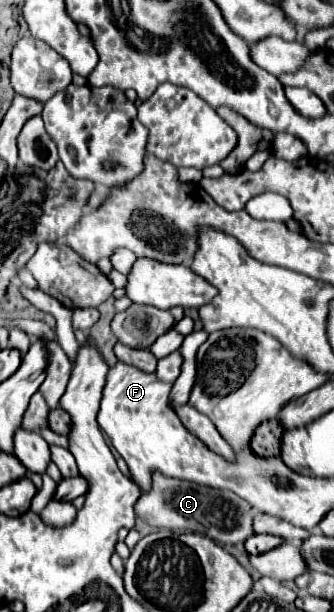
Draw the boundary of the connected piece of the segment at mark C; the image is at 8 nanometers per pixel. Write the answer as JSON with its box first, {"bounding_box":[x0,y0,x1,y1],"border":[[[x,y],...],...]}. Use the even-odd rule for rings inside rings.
{"bounding_box":[134,472,254,544],"border":[[[154,472],[152,488],[148,492],[140,490],[140,494],[142,498],[138,498],[138,506],[134,506],[134,510],[136,510],[136,516],[150,526],[198,532],[222,544],[244,542],[254,534],[250,504],[240,496],[236,496],[234,492],[200,486],[200,484],[178,480],[178,478],[166,478],[164,474]]]}

